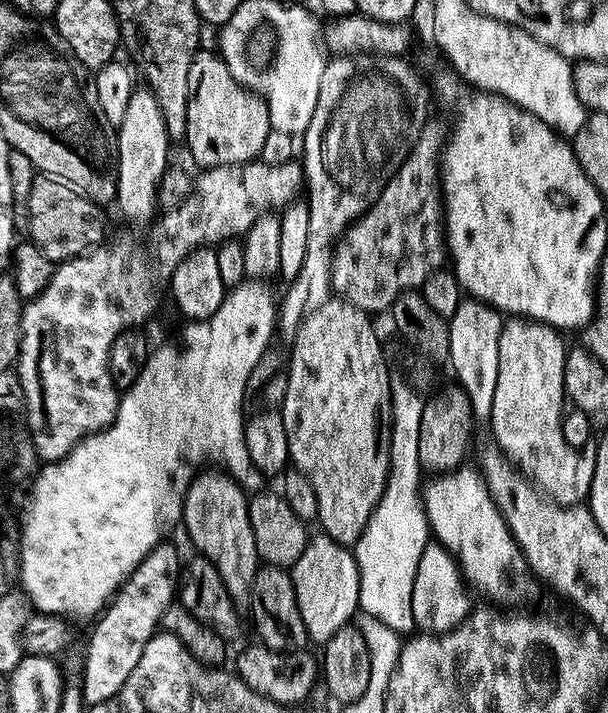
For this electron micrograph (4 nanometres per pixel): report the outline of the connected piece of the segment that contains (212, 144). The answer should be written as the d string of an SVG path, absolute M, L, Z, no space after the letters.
M215 51L197 52L190 66L190 98L184 135L193 162L205 169L255 161L263 153L271 131L268 103L264 97L237 81L223 57Z

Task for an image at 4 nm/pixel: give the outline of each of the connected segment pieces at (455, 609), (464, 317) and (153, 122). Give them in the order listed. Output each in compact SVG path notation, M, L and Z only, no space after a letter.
M439 542L427 544L422 550L422 558L418 558L418 570L414 574L412 617L416 628L424 634L439 634L458 627L470 611L467 591L469 589L455 556Z
M475 298L461 299L458 310L448 320L450 350L447 363L456 371L459 387L467 392L472 414L477 421L491 421L494 386L498 386L498 338L504 329L505 317L491 304Z
M137 87L132 93L130 102L126 102L126 114L116 132L118 182L116 183L115 207L120 207L128 216L148 216L151 214L152 208L157 207L156 187L165 168L170 164L168 147L170 147L170 141L166 134L166 122L162 122L162 110L158 110L158 102L154 98L154 94L148 91L147 87Z

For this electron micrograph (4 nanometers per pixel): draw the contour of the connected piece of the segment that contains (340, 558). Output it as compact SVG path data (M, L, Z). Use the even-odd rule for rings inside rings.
M323 534L313 535L291 569L294 594L298 598L298 614L306 626L309 641L322 646L343 624L355 617L360 607L360 571L355 555L345 545Z

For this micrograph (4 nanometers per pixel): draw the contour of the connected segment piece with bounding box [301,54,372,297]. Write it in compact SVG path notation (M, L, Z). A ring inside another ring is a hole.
M370 54L337 55L325 63L324 73L320 79L320 89L318 90L318 102L314 106L314 118L310 118L310 126L302 133L302 140L304 140L304 160L302 159L302 164L306 169L306 192L308 188L306 201L309 206L309 234L306 241L306 258L303 259L301 272L320 272L320 276L324 276L324 293L329 297L334 292L332 286L334 245L342 236L342 232L339 232L336 228L347 229L358 218L358 210L362 210L362 206L368 208L372 204L366 196L356 196L356 194L362 194L362 192L354 192L352 202L340 200L340 192L334 188L334 184L328 180L328 176L320 168L320 144L318 142L320 142L320 132L326 124L326 118L328 118L332 106L336 104L346 80L358 68L364 68L368 64L370 64ZM350 210L354 210L354 214Z

